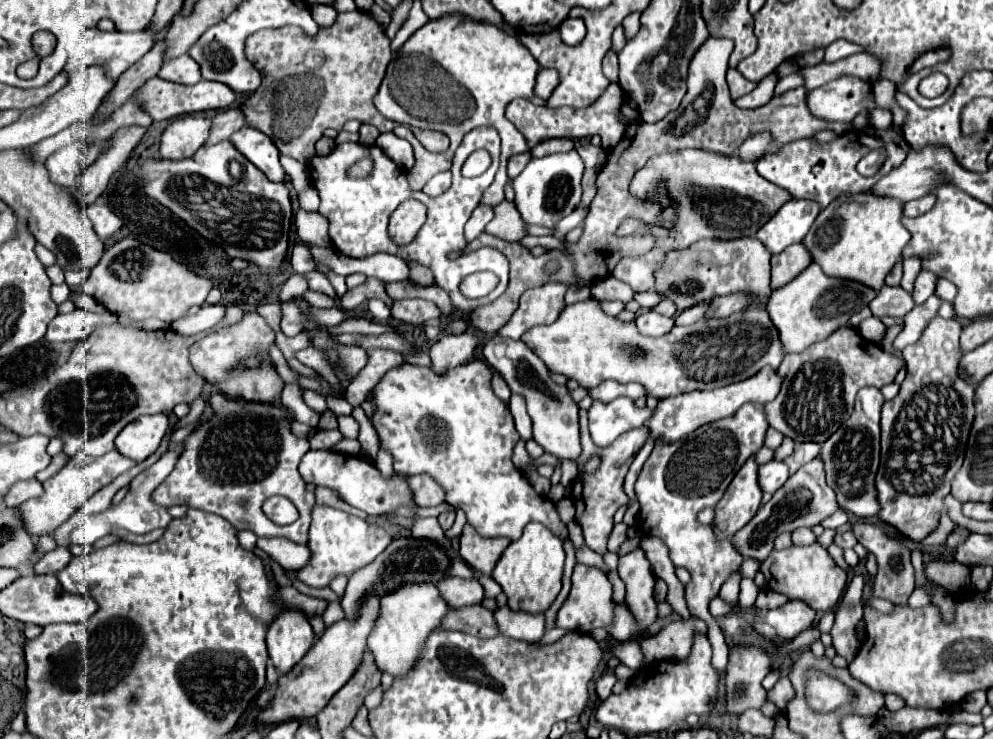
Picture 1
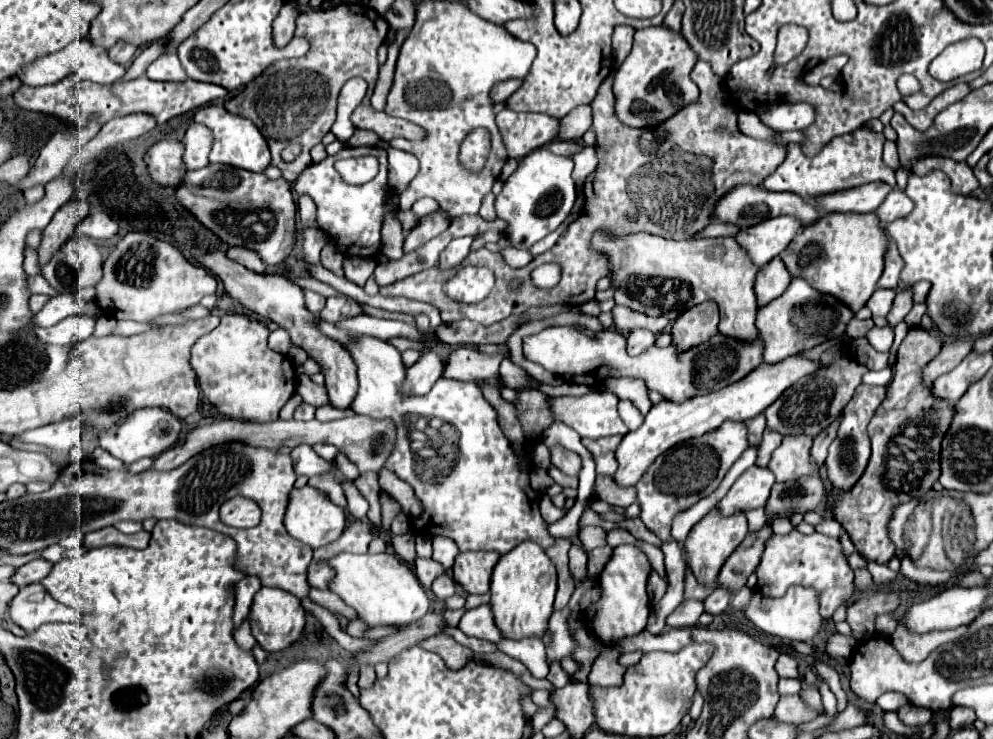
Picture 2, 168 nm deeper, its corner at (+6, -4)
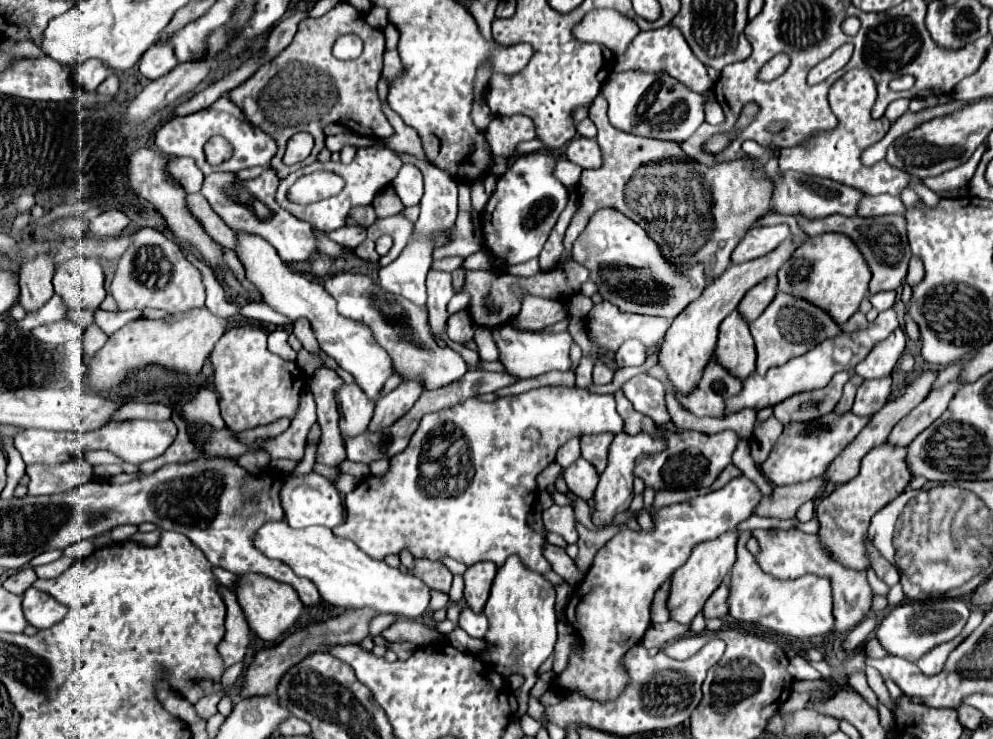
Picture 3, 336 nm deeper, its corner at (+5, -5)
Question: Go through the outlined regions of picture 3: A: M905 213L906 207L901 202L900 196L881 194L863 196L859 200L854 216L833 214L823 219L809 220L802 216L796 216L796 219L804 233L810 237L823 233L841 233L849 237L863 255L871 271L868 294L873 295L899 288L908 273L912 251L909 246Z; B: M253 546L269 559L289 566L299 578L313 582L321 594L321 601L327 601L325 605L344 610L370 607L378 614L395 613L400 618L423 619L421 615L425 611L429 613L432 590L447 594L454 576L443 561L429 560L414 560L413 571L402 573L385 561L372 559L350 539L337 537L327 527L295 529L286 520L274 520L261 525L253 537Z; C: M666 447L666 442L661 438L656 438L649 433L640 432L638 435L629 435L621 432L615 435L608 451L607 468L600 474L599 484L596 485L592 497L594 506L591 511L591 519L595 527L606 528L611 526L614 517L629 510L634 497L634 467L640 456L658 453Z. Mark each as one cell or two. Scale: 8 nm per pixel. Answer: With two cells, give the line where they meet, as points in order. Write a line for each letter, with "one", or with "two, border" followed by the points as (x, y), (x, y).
A: two, border (903, 214), (891, 213), (867, 217), (856, 215)
B: two, border (407, 572), (411, 575), (416, 575), (431, 590)
C: one

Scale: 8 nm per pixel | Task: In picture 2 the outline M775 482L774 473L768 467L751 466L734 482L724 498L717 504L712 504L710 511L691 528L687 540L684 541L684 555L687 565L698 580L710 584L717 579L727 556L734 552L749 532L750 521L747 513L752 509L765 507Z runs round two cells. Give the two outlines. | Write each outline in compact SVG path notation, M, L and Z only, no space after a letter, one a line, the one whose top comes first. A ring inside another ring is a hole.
M751 466L716 505L722 514L728 516L740 511L749 513L752 509L764 508L775 482L774 473L768 467Z
M712 504L710 511L695 523L688 533L687 540L684 541L686 563L694 576L703 583L713 583L714 579L717 579L722 565L726 562L727 556L734 552L734 549L740 545L749 532L749 525L750 521L746 512L740 511L728 516L722 514L716 504Z

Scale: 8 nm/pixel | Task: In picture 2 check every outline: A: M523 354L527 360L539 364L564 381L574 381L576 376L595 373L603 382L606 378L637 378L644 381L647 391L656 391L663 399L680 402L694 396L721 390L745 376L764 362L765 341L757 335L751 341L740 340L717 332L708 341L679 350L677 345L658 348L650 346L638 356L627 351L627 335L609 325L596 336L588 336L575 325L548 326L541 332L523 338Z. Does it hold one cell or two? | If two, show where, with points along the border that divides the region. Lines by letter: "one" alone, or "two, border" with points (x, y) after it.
A: one

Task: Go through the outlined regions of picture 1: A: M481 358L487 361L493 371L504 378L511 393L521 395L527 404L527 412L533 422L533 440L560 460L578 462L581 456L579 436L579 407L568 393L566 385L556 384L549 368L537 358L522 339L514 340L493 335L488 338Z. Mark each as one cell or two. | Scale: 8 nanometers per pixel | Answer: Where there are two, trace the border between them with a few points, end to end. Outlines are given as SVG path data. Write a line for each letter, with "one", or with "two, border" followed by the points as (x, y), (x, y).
A: one

